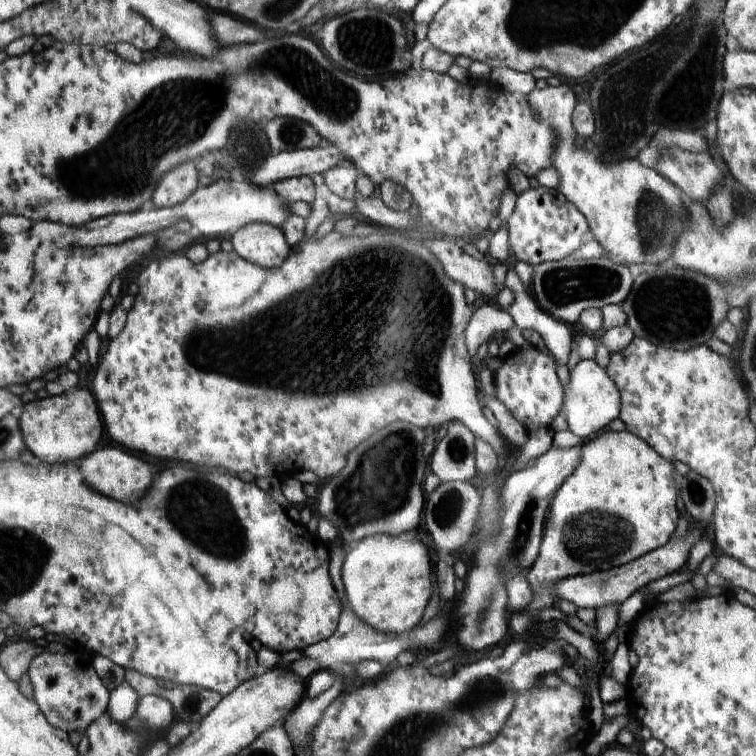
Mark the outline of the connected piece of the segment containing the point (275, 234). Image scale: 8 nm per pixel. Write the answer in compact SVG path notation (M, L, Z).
M252 222L233 233L233 251L258 266L278 268L289 257L290 245L281 227Z

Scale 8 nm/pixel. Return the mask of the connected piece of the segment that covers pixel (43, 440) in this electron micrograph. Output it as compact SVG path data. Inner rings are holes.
M77 387L62 395L44 398L44 400L25 405L19 412L19 417L30 450L38 458L52 464L52 462L80 460L82 456L90 454L96 448L102 436L98 409L92 393Z

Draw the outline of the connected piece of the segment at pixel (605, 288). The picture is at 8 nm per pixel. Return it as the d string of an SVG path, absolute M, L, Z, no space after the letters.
M606 254L589 260L568 256L557 261L541 262L533 266L531 278L534 302L552 318L568 324L578 322L580 314L588 308L620 305L628 298L633 282L634 274L629 266L612 260Z

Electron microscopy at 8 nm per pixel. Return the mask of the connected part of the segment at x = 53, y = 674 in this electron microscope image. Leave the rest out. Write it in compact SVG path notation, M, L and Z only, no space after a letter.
M41 651L30 666L29 675L34 683L34 696L49 722L60 730L85 734L94 721L106 712L110 690L96 674L92 660L80 662L74 652L66 654Z

